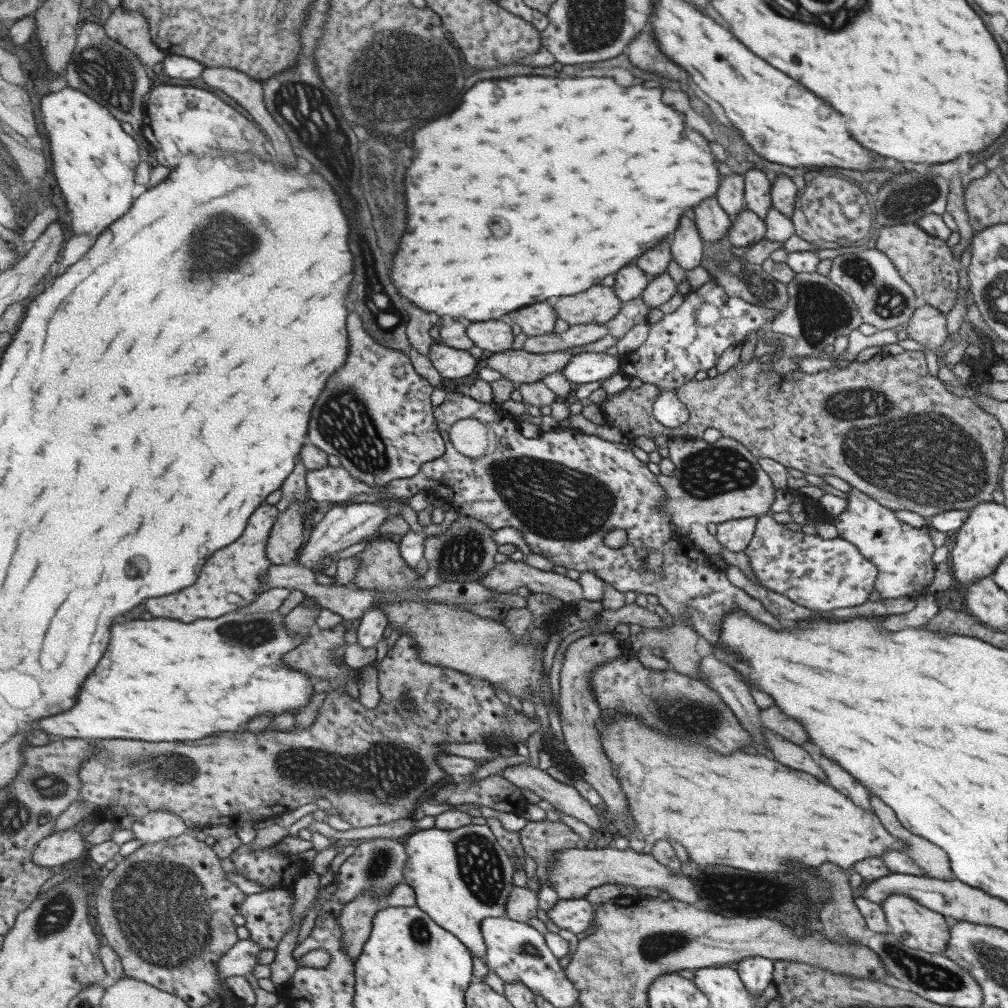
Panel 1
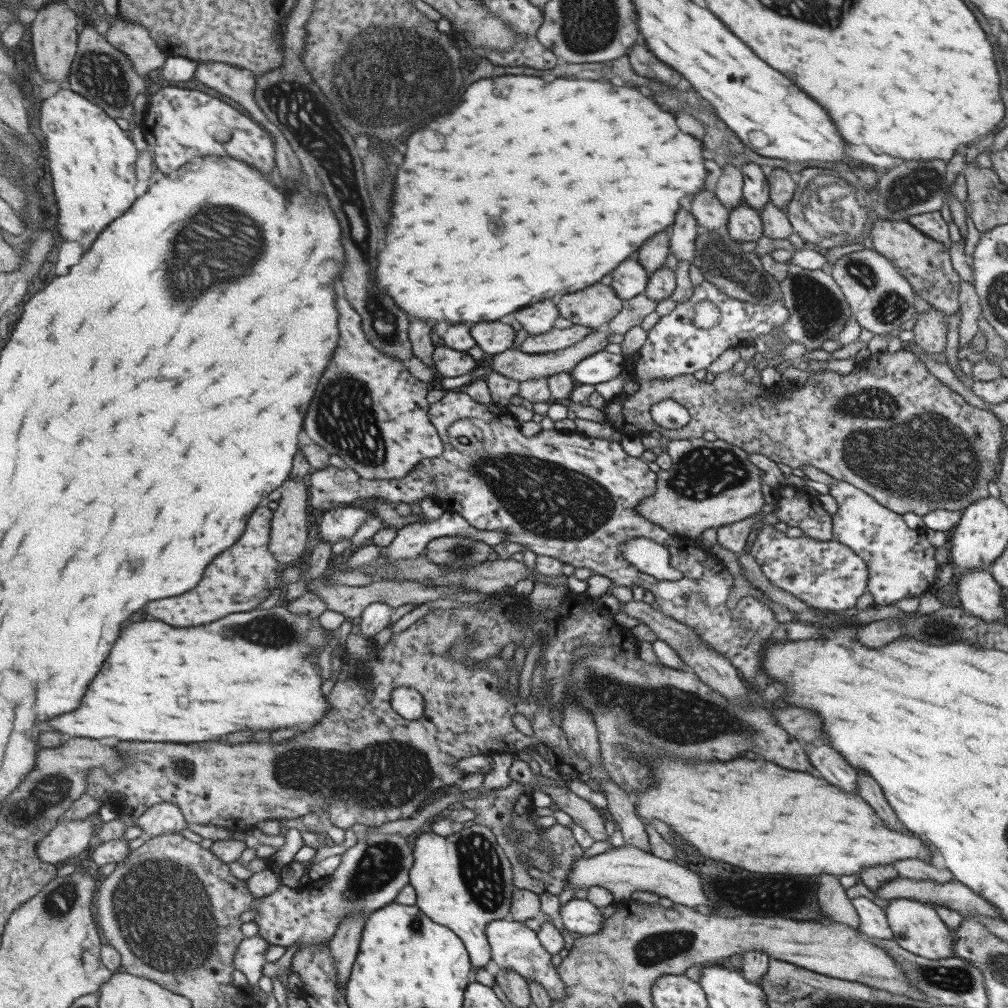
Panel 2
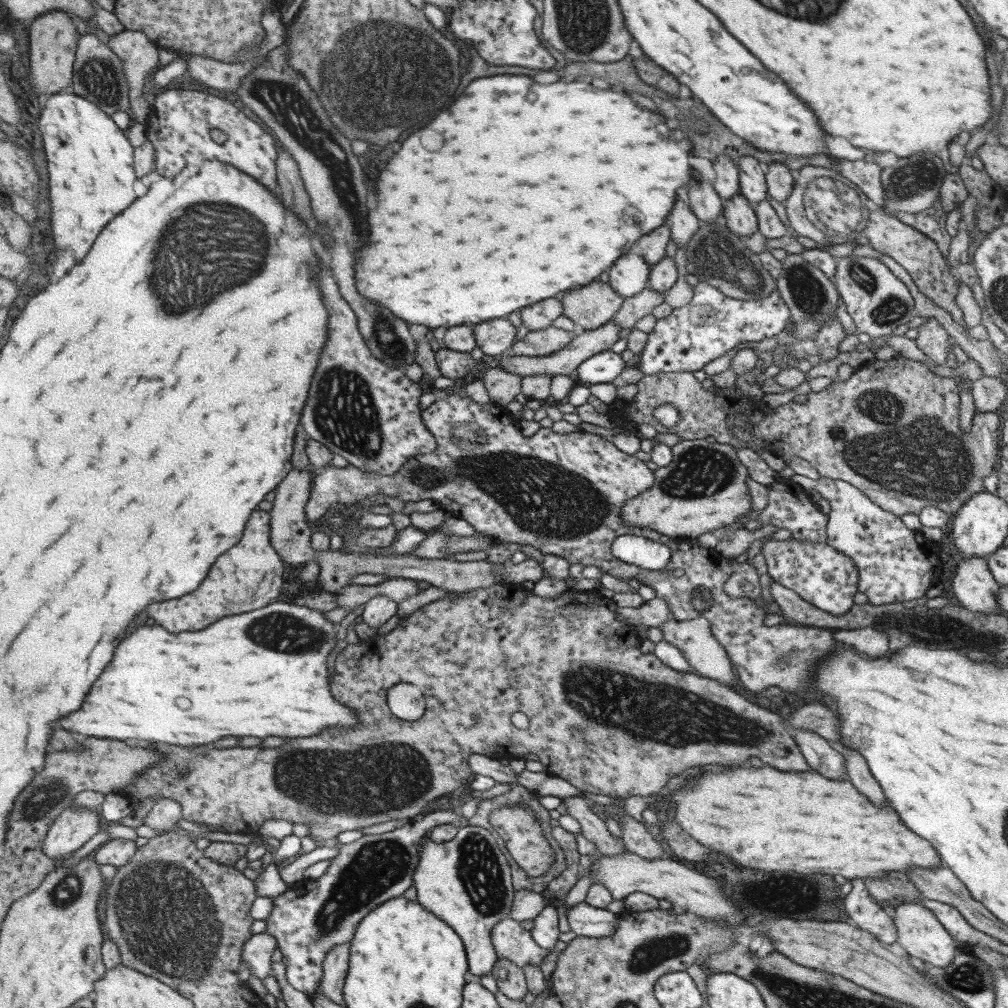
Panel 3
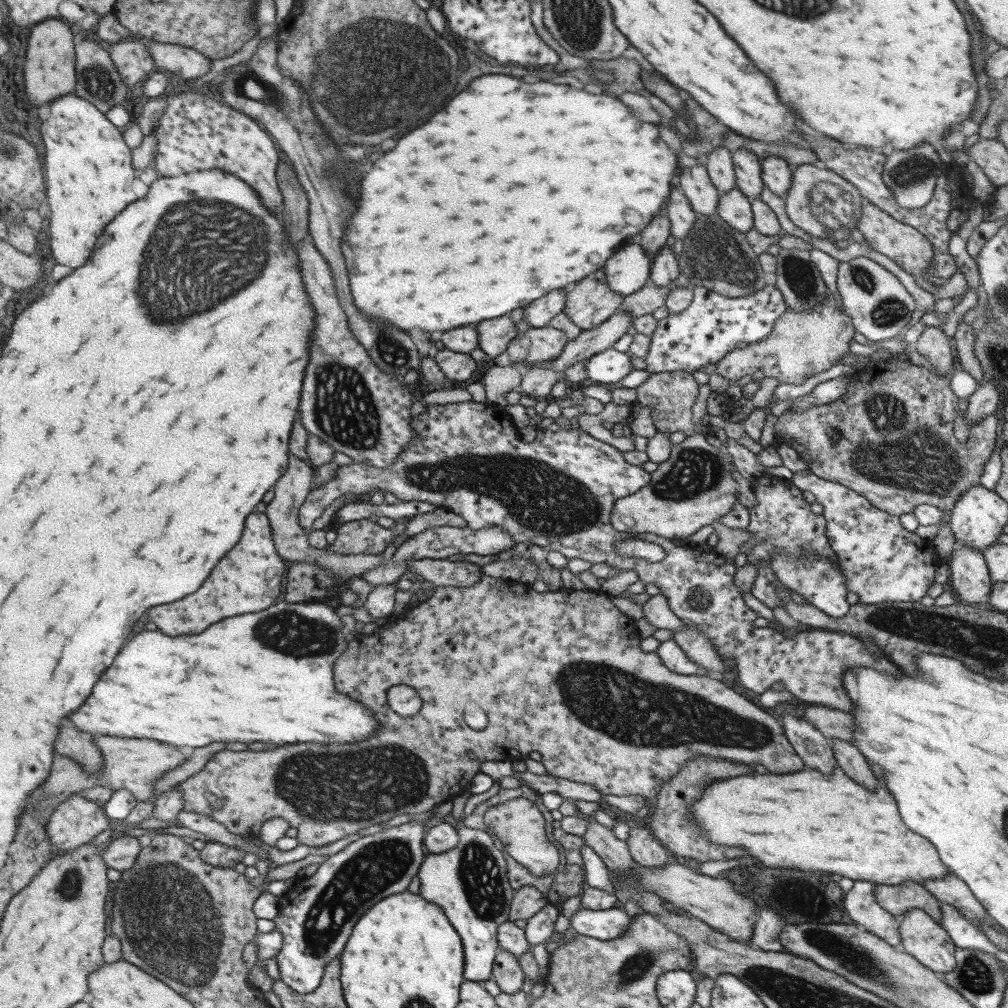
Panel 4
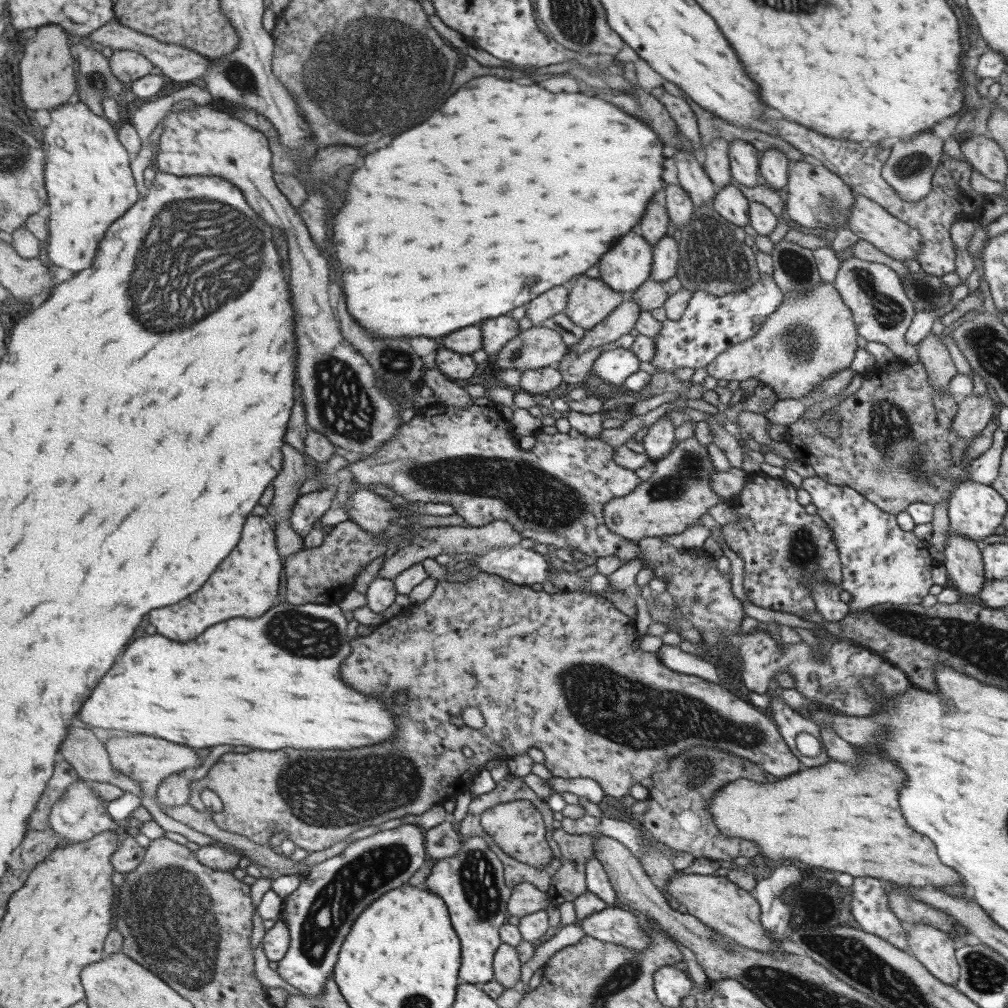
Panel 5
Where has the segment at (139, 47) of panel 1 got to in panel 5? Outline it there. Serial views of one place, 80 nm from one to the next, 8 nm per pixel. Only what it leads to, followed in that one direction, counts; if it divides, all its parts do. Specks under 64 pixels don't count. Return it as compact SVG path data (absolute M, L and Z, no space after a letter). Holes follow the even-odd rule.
M131 49L113 50L113 54L109 59L113 74L117 75L125 83L131 84L158 71L151 59Z

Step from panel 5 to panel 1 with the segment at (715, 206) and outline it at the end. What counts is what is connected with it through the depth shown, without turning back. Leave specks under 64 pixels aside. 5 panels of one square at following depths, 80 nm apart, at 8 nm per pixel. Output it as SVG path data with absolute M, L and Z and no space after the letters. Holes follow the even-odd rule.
M744 208L737 214L735 220L732 220L732 225L725 234L725 238L732 246L749 247L764 238L765 229L764 220Z

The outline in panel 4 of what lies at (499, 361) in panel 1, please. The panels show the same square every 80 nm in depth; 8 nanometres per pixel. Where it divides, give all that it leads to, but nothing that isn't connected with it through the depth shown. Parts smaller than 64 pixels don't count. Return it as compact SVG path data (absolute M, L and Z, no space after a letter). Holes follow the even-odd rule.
M618 309L615 314L612 314L607 320L594 328L581 330L573 340L565 344L557 358L539 364L539 366L552 368L563 373L572 364L612 348L615 341L625 334L626 328L632 320L633 318L628 312Z

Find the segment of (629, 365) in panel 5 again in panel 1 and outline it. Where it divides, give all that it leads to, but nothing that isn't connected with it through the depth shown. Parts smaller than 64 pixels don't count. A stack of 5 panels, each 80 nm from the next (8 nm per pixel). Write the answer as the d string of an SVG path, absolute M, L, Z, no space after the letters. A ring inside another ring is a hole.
M605 351L579 352L570 356L568 363L560 370L561 374L573 384L597 382L619 372L619 356L608 355Z

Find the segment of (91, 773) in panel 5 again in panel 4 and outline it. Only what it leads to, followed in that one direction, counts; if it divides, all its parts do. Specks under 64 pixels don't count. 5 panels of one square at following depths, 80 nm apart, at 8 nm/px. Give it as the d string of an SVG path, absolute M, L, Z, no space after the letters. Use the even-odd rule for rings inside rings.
M65 728L55 741L55 750L58 755L71 757L71 760L82 764L88 773L102 774L105 759L102 749L95 744L94 738L95 735L85 734L77 728Z

